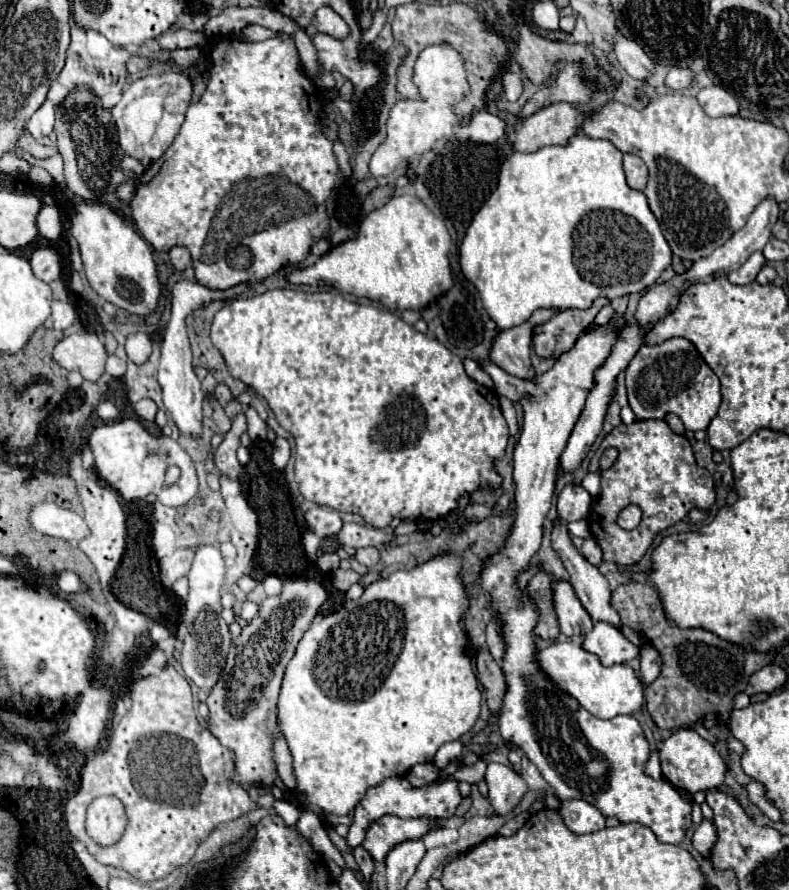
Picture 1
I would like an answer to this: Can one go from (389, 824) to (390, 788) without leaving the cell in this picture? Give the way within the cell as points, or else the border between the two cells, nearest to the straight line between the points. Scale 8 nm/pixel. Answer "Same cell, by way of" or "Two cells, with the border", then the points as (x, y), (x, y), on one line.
Two cells, with the border (362, 844), (369, 826), (387, 814), (396, 815), (396, 817), (401, 817), (402, 819), (428, 818), (433, 819), (435, 822)

